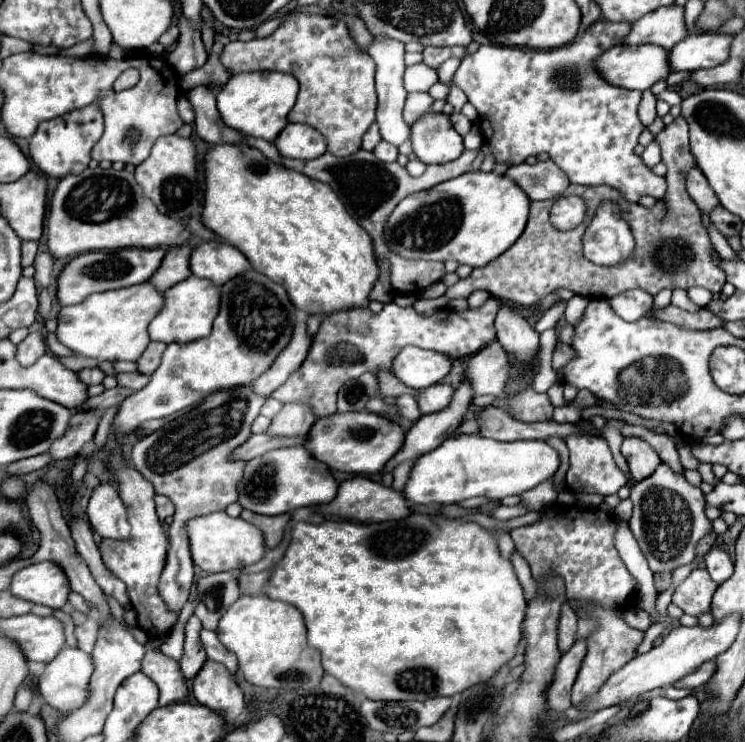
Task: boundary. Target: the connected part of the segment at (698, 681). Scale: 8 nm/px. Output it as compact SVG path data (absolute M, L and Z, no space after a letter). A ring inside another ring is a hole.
M706 661L702 663L696 671L688 673L686 677L678 679L676 683L672 683L672 687L682 687L682 689L696 689L700 685L704 685L708 679L710 679L710 673L714 673L714 661Z

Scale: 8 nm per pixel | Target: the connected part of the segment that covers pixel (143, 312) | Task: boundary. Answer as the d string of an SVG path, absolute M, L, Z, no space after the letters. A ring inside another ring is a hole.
M150 281L118 291L90 295L90 299L62 307L58 313L58 339L76 355L94 357L98 361L136 361L150 343L148 325L164 307L164 293Z

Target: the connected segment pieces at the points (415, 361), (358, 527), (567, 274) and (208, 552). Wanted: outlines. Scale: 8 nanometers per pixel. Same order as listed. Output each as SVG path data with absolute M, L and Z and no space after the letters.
M404 347L394 359L394 375L408 387L420 389L440 383L452 371L454 359L440 351Z
M414 513L402 521L386 521L386 523L352 523L352 521L324 521L324 523L296 523L290 531L290 545L282 559L274 565L270 579L264 587L264 593L270 599L284 601L294 605L306 623L308 629L308 645L320 651L322 667L326 673L334 675L344 687L352 689L354 693L364 695L366 699L378 701L408 701L408 699L430 699L438 695L452 697L462 693L470 683L478 683L486 679L486 675L494 675L502 663L510 661L516 655L516 645L520 641L520 625L526 617L526 601L522 585L514 573L510 561L500 557L498 543L494 533L482 529L478 523L472 521L448 521L442 517L430 517Z
M676 117L670 125L666 125L654 137L662 149L662 163L668 167L668 191L664 199L660 199L654 207L646 209L638 203L626 203L618 197L618 193L610 187L584 187L570 185L564 195L580 195L588 205L588 215L584 223L592 221L592 203L602 203L610 199L622 211L622 217L634 231L636 251L634 259L620 263L618 267L598 267L588 259L582 259L582 225L572 231L558 231L550 223L550 207L552 201L532 201L530 217L520 239L504 251L498 259L490 261L486 267L478 267L470 273L468 279L452 285L444 297L438 299L416 299L416 311L420 315L432 315L434 311L448 305L450 299L468 297L476 289L484 289L498 299L506 299L520 307L536 305L544 295L552 293L558 287L566 287L576 295L584 297L614 297L628 289L644 289L650 295L656 295L662 289L690 289L704 287L710 293L720 293L726 283L726 275L720 267L714 267L710 261L712 243L706 233L706 227L700 221L700 209L690 199L686 191L686 171L696 165L690 149L688 149L688 123L684 117Z
M224 511L208 513L194 517L186 523L186 533L190 539L190 553L196 567L206 573L232 571L240 565L252 565L264 557L266 547L262 547L262 533L252 523L246 523L242 517L230 517Z

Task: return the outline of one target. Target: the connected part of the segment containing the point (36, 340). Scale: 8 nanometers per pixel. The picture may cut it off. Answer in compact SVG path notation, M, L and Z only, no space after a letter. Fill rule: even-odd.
M30 333L20 345L18 345L18 355L16 359L22 365L32 365L38 357L42 357L46 353L46 341L42 333Z

